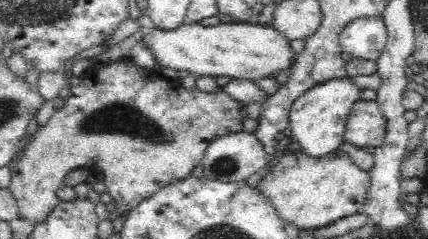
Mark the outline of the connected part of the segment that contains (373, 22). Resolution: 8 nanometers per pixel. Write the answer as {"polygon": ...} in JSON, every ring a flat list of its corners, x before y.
{"polygon":[[356,18,339,32,339,48,352,58,376,61,387,45,382,18]]}

